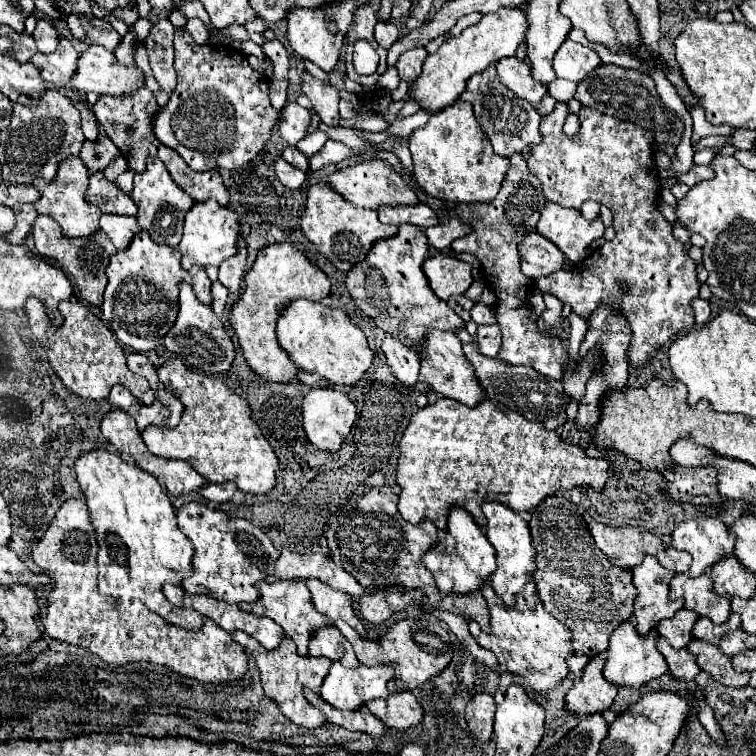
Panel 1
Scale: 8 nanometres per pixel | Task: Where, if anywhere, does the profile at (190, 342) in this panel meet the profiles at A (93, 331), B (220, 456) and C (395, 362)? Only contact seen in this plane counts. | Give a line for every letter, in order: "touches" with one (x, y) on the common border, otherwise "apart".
A: apart
B: touches (194, 368)
C: apart

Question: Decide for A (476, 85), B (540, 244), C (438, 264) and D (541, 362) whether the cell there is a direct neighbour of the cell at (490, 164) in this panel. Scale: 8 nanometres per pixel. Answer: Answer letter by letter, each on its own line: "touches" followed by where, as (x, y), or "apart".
A: touches (482, 129)
B: apart
C: apart
D: touches (494, 197)

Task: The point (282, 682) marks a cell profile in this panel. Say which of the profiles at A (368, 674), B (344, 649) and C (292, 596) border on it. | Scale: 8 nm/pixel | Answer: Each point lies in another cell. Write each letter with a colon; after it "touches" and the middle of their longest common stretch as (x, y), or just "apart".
A: touches (324, 679)
B: touches (322, 658)
C: touches (296, 646)

